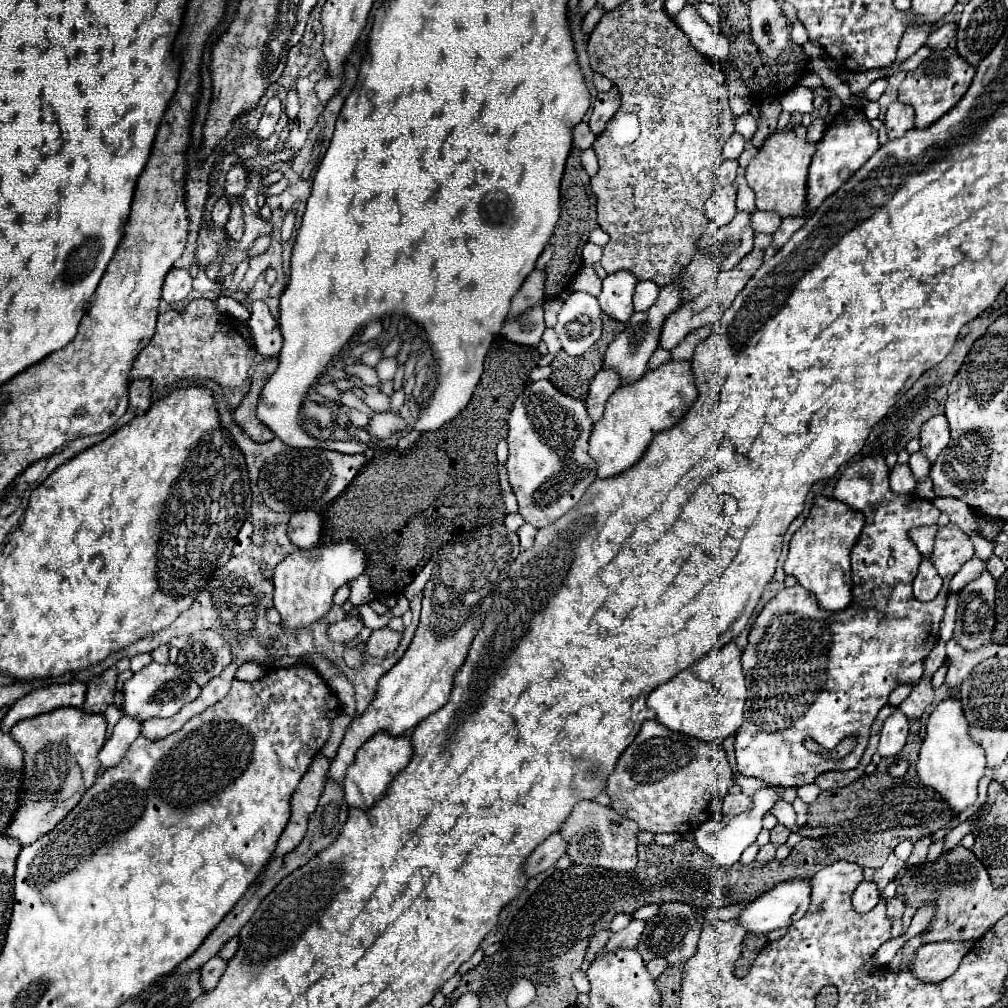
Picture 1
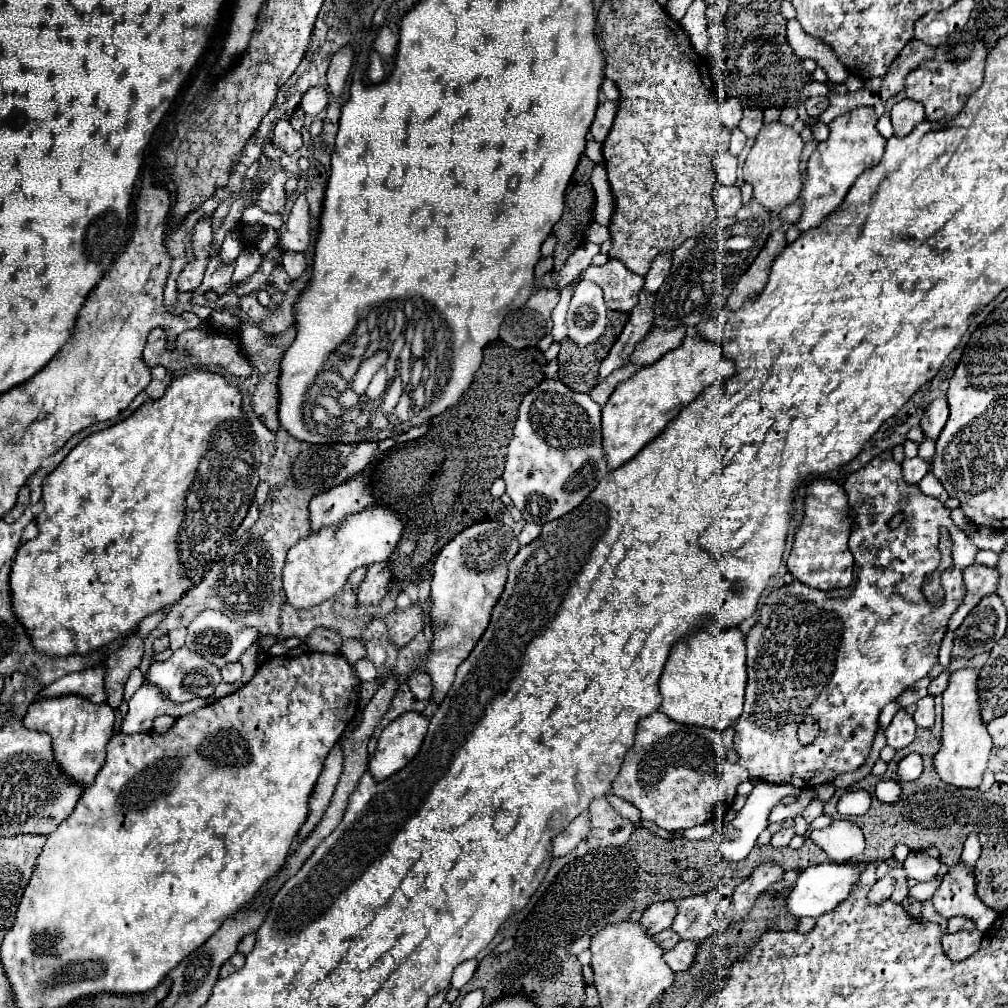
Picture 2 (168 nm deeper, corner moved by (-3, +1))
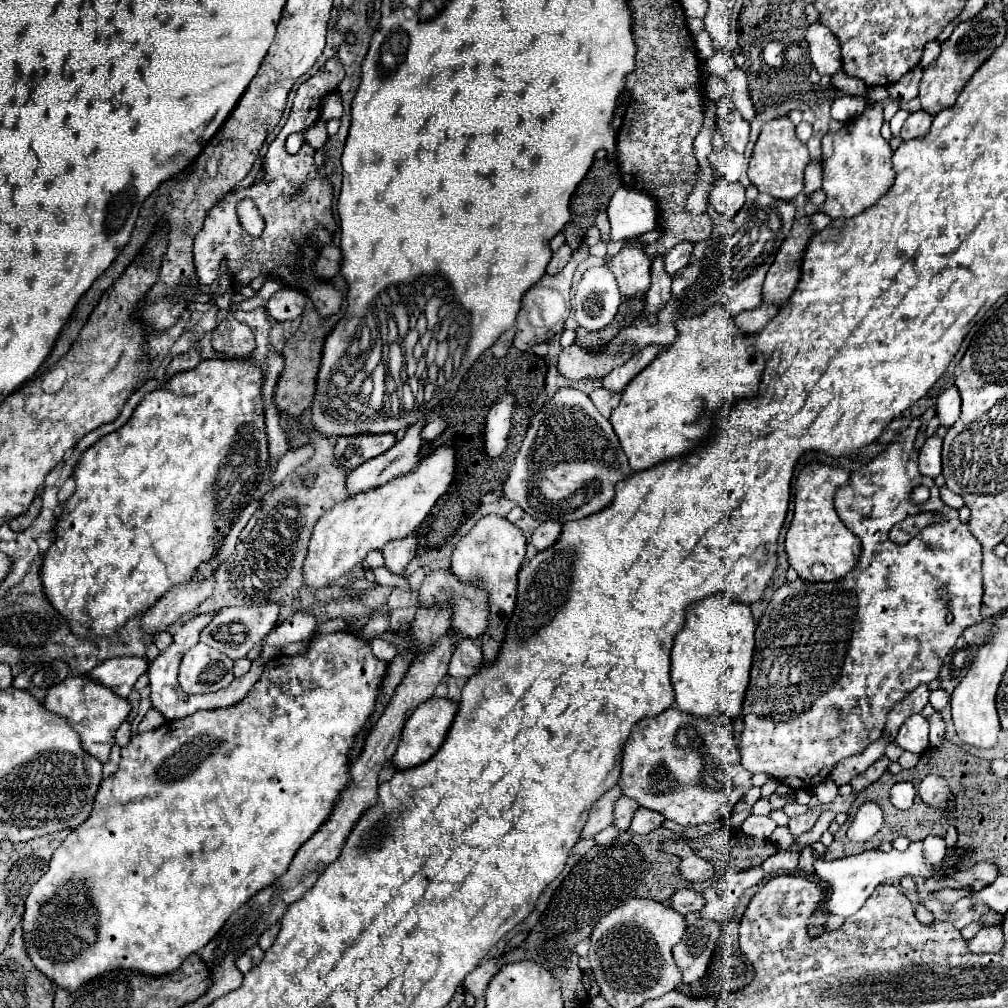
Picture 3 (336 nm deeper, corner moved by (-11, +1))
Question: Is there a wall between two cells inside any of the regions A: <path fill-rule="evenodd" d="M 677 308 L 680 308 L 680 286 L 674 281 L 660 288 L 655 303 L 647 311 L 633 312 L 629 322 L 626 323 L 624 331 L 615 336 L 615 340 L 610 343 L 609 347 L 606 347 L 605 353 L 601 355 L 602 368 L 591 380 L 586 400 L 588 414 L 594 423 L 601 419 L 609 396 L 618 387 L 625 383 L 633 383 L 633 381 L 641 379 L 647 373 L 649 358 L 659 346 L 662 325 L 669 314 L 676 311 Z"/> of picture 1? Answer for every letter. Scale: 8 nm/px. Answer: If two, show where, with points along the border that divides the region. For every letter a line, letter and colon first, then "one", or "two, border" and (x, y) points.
A: two, border (602, 366), (612, 367), (618, 373), (622, 383)

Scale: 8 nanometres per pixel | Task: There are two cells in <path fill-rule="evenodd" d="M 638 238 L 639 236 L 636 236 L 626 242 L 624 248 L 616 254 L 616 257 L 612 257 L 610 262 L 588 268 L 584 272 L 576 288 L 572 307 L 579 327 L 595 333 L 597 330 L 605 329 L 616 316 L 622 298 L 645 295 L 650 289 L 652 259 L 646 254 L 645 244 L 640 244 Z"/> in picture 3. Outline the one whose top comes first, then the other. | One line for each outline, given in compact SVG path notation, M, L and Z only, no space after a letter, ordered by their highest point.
M636 236L626 242L616 257L607 263L618 281L622 298L645 295L651 286L652 259L638 238Z
M607 263L588 268L574 294L577 325L595 333L605 329L616 316L621 299L618 281Z

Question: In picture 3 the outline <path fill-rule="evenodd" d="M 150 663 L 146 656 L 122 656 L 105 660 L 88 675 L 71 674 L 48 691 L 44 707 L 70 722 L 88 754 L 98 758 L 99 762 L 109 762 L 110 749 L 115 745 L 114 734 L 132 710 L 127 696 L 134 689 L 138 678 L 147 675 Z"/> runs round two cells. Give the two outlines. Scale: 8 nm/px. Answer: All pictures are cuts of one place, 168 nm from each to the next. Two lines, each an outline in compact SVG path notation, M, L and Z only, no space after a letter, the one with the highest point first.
M146 656L110 658L94 667L88 676L116 694L127 698L140 676L147 675L150 659Z
M71 674L63 682L52 687L43 702L47 710L59 714L70 722L82 741L82 747L88 754L98 758L99 762L109 762L110 749L115 745L114 734L129 717L132 706L127 698L116 694L90 676Z

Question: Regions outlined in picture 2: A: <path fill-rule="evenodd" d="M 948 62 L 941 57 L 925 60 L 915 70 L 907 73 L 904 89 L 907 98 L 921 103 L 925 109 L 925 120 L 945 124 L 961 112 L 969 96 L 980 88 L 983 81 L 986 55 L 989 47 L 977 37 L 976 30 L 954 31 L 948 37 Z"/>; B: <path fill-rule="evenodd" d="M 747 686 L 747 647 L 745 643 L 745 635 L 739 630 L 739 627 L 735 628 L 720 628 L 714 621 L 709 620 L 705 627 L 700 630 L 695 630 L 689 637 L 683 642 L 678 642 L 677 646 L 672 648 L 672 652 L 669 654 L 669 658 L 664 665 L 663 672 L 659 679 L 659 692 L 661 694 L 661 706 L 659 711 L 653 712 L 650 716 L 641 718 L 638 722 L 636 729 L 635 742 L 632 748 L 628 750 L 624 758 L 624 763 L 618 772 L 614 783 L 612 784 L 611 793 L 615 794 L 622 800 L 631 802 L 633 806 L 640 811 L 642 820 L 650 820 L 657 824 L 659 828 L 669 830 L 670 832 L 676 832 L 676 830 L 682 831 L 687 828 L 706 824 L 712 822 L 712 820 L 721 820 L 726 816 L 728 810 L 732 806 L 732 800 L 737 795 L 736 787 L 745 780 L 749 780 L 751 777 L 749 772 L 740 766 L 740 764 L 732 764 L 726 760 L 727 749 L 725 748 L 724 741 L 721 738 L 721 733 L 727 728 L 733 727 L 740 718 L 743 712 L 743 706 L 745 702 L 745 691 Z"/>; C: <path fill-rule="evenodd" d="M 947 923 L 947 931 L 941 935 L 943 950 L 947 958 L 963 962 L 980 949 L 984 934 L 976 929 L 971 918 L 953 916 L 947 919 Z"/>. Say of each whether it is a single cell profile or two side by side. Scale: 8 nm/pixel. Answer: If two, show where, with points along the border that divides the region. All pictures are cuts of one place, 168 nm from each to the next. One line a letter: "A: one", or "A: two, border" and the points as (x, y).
A: one
B: two, border (659, 711), (661, 710), (678, 723), (707, 726), (716, 729), (720, 733)
C: two, border (975, 929), (960, 931), (946, 932)

